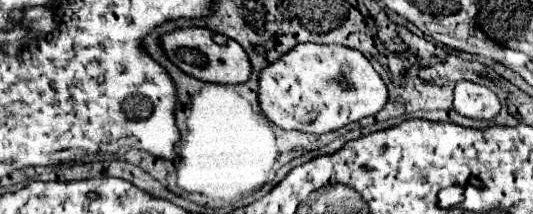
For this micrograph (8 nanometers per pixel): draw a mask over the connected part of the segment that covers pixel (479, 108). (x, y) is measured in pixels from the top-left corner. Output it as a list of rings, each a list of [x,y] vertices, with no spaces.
[[[460,81],[454,89],[452,109],[470,119],[492,121],[500,113],[502,105],[492,89],[472,81]]]

